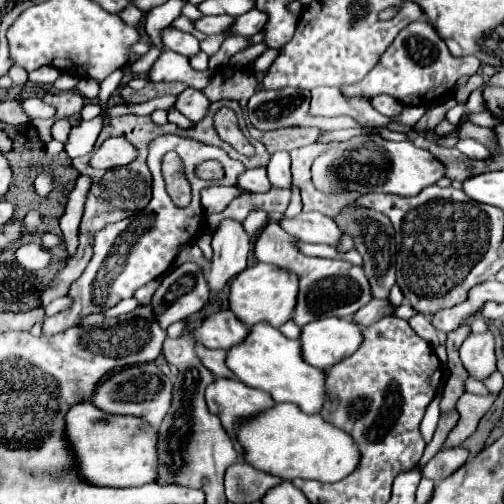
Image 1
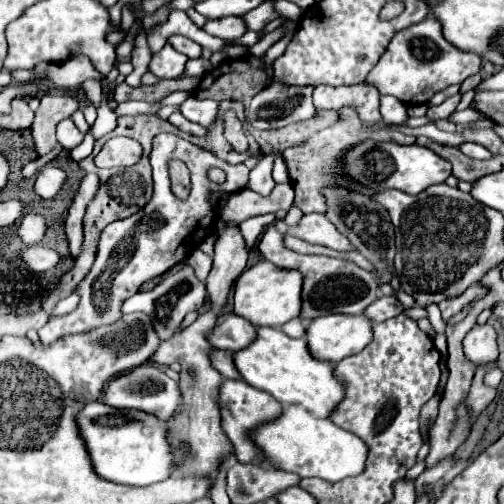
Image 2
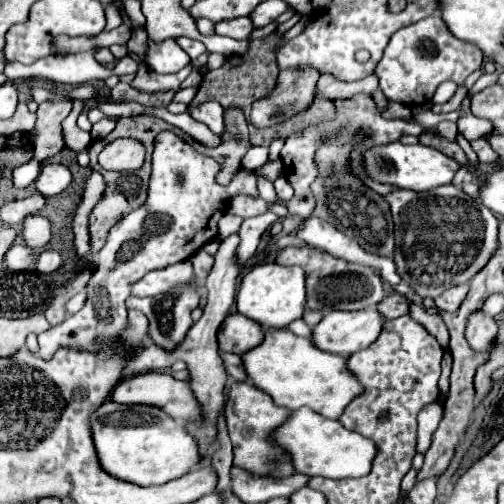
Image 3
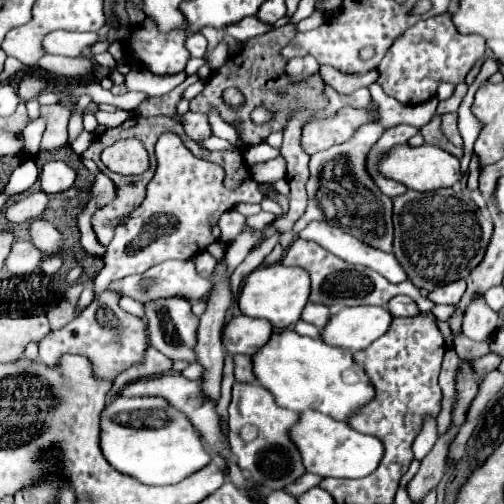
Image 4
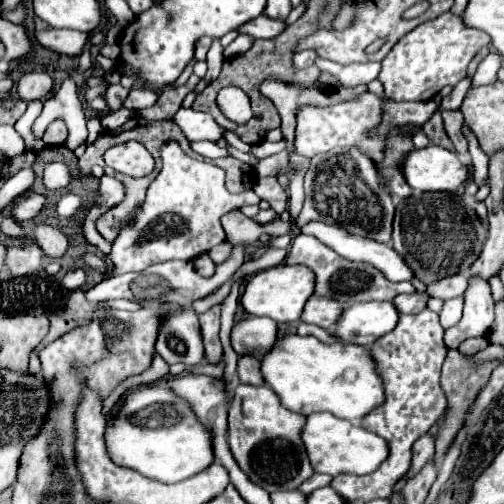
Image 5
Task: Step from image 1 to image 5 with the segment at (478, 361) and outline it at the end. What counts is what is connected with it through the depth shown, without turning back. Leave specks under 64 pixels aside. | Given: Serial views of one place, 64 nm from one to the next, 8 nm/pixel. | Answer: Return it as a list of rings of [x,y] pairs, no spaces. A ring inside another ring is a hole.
[[[472,278],[464,294],[464,316],[462,320],[444,331],[444,343],[449,349],[457,349],[466,338],[488,336],[494,324],[494,302],[490,296],[488,282]]]

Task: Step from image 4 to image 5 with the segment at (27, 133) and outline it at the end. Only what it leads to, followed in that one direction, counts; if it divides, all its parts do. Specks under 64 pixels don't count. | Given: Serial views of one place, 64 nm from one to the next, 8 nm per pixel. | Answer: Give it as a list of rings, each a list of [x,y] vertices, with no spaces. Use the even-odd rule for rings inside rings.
[[[70,74],[60,90],[44,100],[44,110],[42,114],[36,118],[34,126],[32,126],[32,134],[36,138],[42,138],[46,126],[56,120],[62,118],[66,122],[68,128],[68,138],[65,146],[74,151],[80,144],[86,141],[88,132],[86,132],[86,114],[82,110],[82,98],[76,92],[76,78],[74,74]],[[76,138],[76,140],[74,140]]]

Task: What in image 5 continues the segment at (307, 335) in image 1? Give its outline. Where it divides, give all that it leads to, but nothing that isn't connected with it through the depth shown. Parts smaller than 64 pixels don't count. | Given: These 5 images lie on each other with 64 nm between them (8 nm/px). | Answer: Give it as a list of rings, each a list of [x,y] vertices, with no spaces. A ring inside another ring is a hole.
[[[392,302],[352,304],[342,312],[340,320],[330,332],[338,342],[370,346],[374,340],[388,334],[396,326],[400,316],[396,312],[398,310]]]

